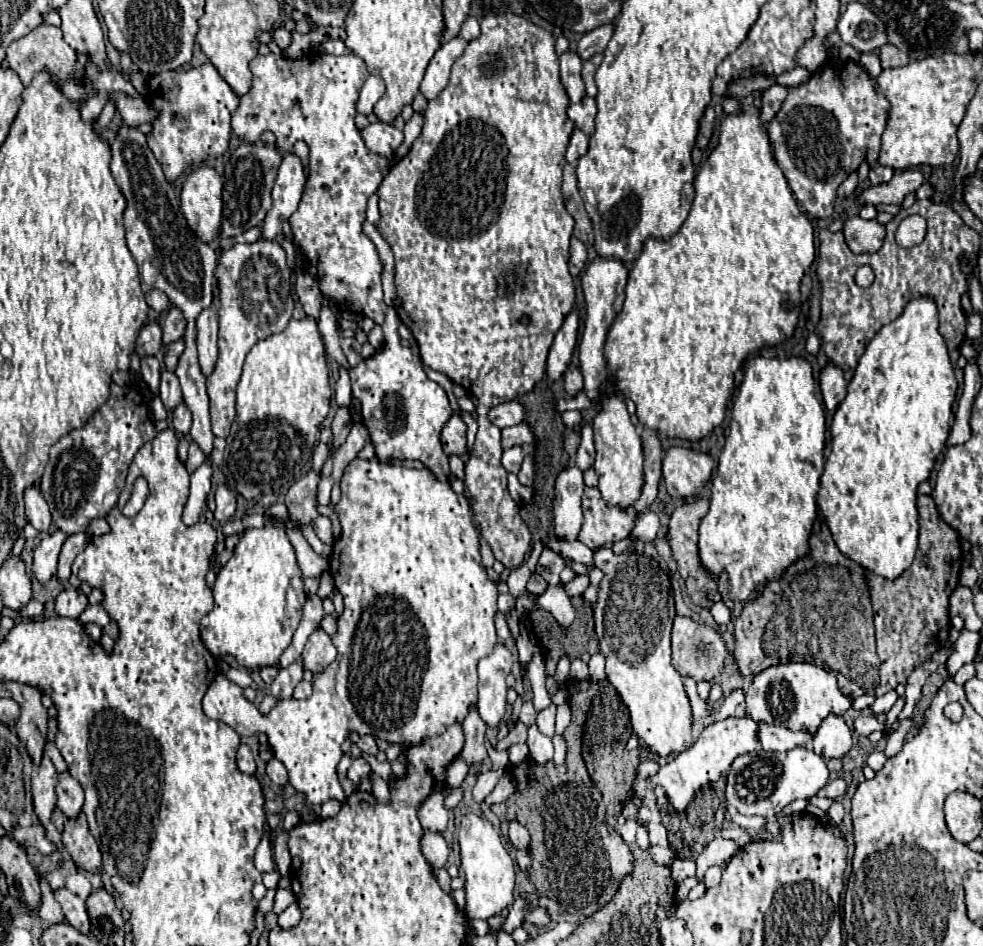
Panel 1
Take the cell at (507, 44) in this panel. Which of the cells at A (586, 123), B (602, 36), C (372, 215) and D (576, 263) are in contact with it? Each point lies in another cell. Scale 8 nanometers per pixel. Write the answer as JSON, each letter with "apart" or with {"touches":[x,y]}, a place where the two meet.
{"A":{"touches":[568,116]},"B":"apart","C":{"touches":[378,208]},"D":{"touches":[568,258]}}

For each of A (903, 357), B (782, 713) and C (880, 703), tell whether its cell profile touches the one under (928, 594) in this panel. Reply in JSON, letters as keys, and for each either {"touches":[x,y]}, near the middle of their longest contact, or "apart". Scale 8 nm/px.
{"A":{"touches":[914,553]},"B":{"touches":[840,690]},"C":{"touches":[885,692]}}

